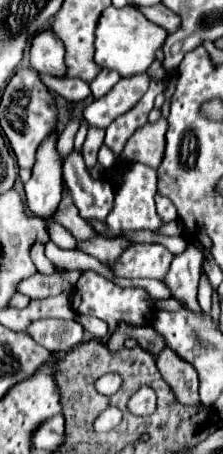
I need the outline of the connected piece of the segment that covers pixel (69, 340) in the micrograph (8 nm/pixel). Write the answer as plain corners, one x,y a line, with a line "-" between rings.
52,320
52,322
32,322
26,330
34,342
54,352
68,352
84,340
84,328
78,322

